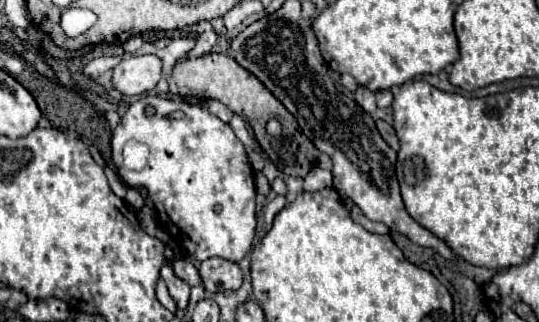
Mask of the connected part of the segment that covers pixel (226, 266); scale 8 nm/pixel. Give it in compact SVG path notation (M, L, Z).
M210 257L200 263L200 277L210 293L220 293L228 289L240 289L242 285L242 271L236 263L220 259L220 257Z

